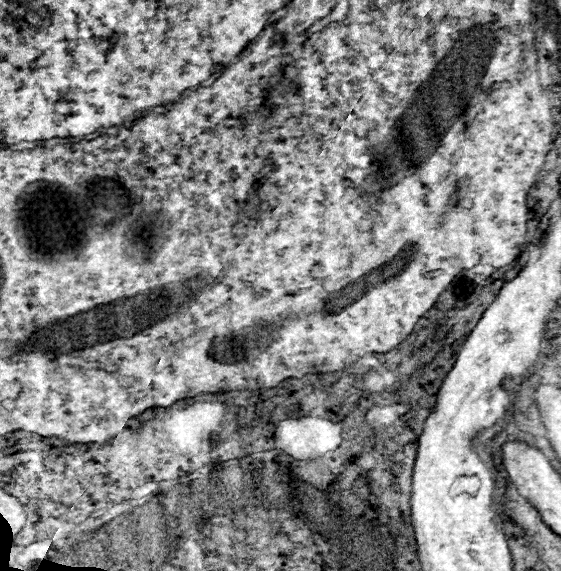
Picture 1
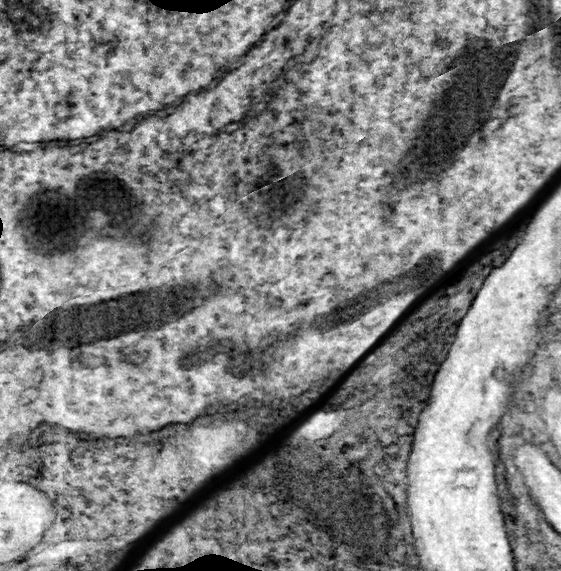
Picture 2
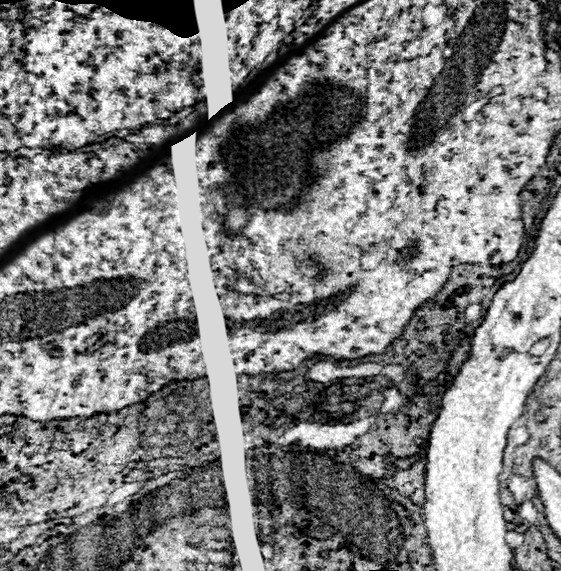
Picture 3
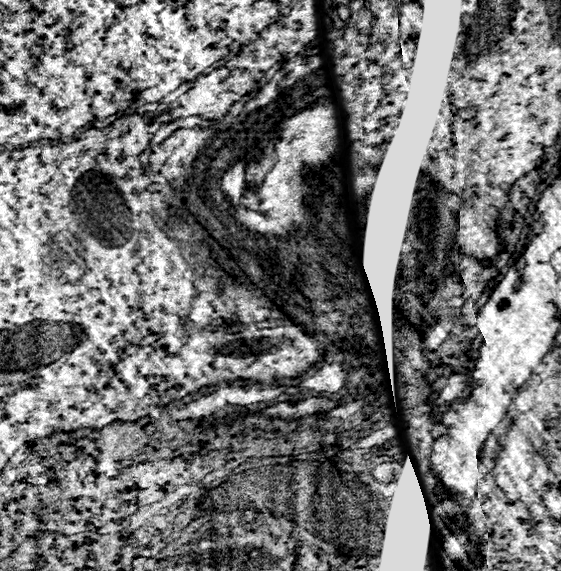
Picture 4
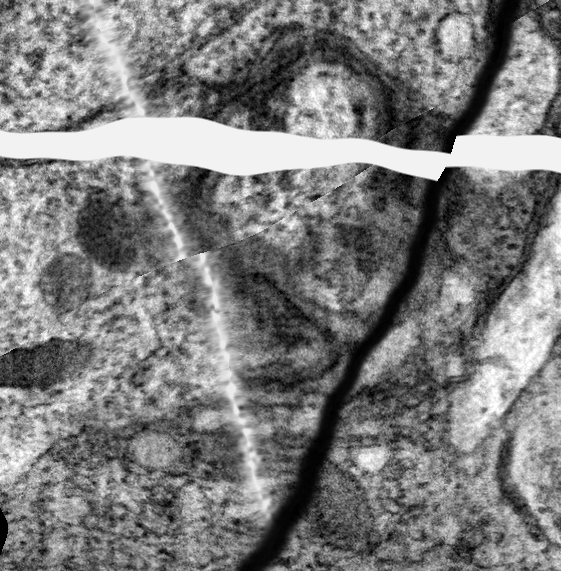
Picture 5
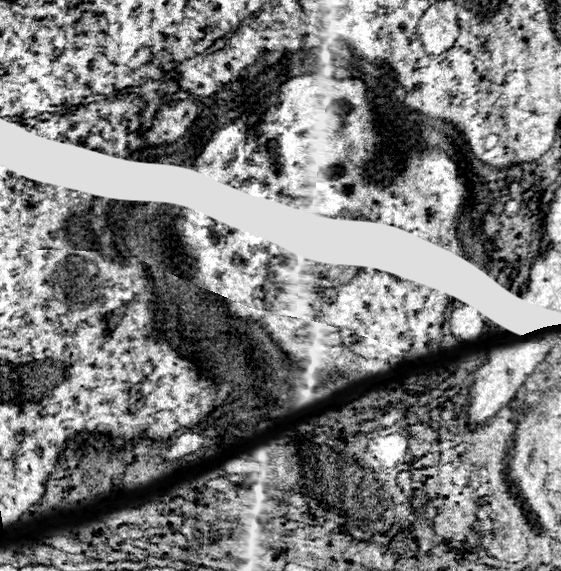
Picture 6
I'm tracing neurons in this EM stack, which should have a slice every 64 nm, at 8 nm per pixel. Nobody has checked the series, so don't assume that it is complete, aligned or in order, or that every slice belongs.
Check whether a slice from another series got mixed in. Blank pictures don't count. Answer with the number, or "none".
none

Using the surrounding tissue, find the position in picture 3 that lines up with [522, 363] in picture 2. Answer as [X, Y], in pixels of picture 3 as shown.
[536, 373]

